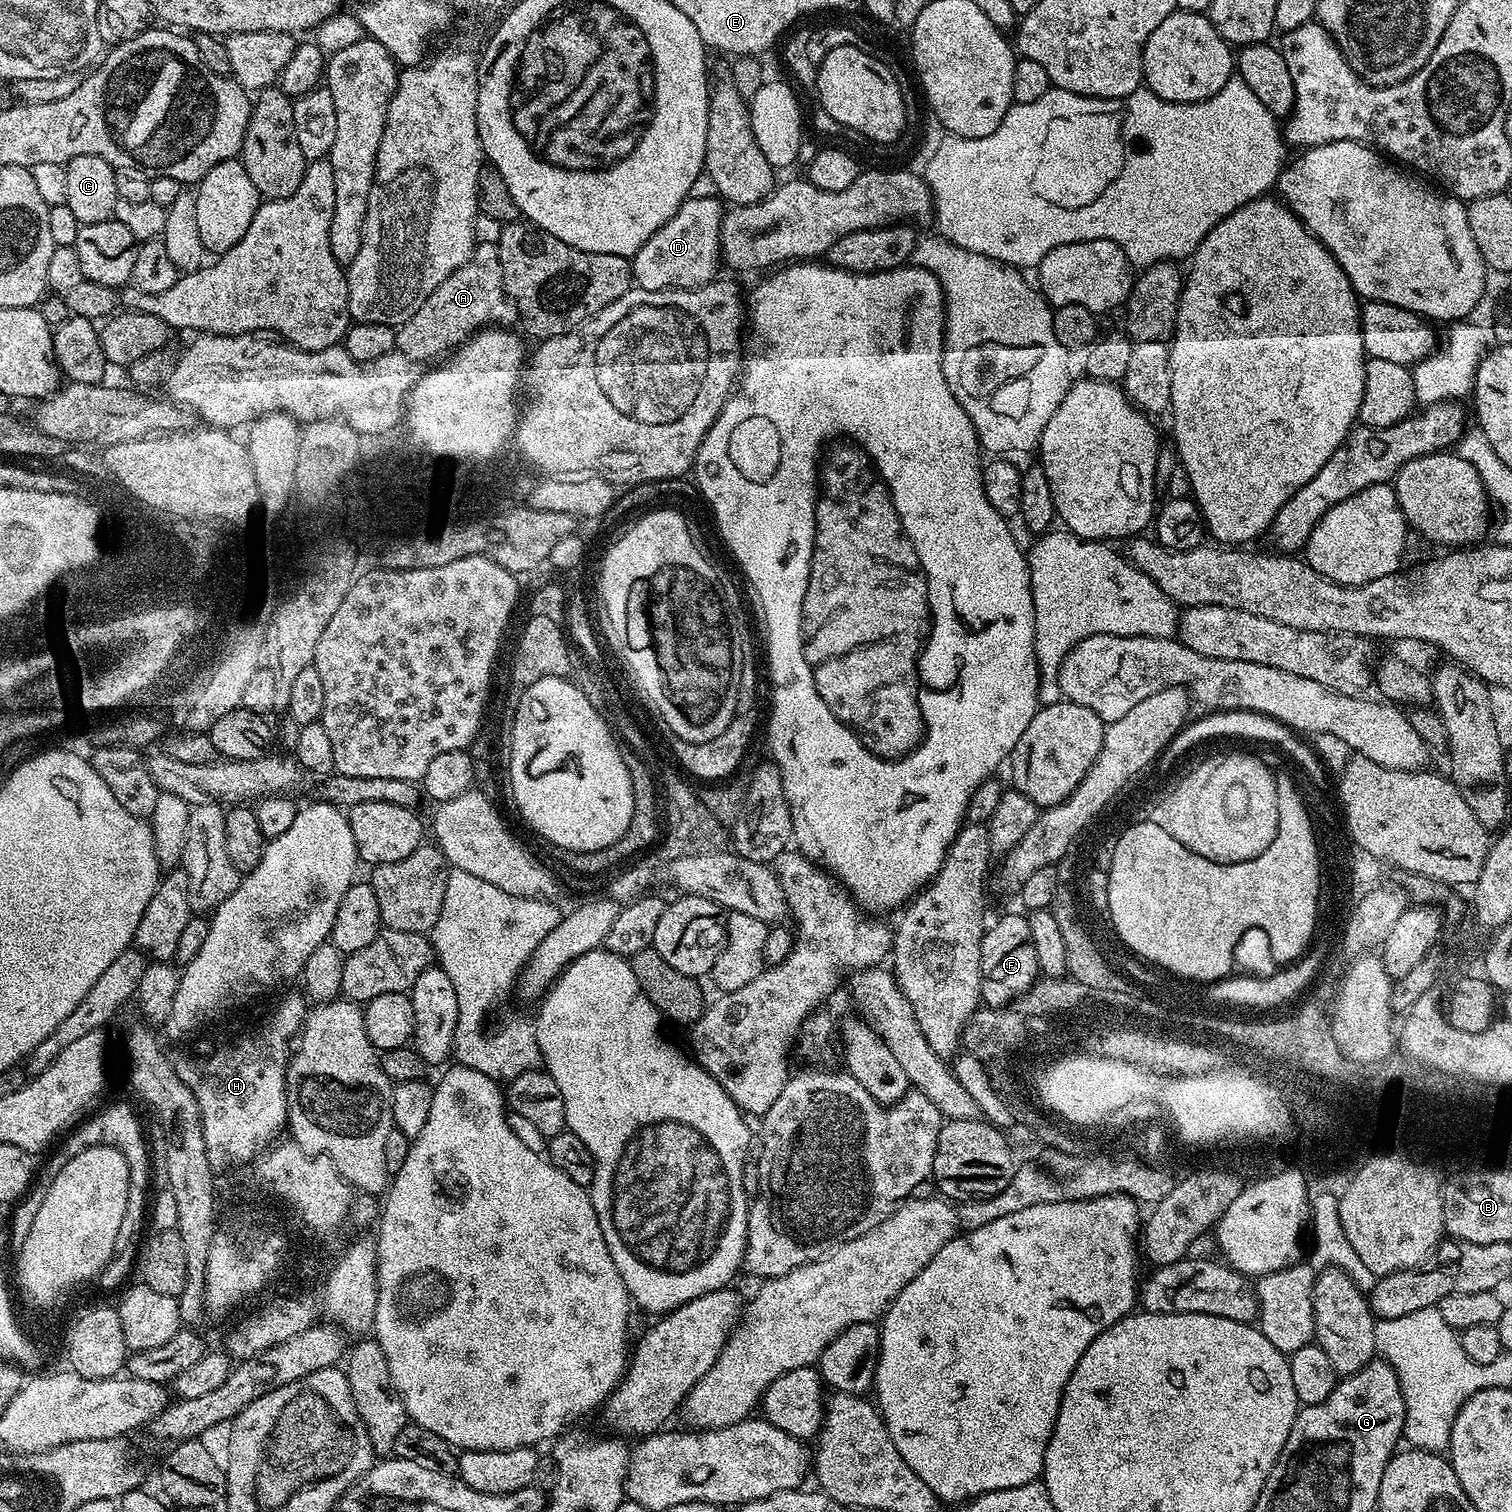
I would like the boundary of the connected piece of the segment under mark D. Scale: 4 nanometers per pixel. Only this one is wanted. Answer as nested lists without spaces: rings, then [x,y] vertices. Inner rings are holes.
[[[716,196],[689,198],[631,257],[635,287],[646,290],[667,288],[701,288],[717,279],[716,267],[721,267],[720,223],[725,209]]]

